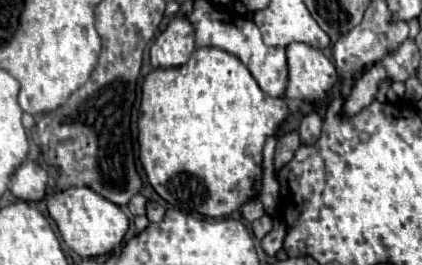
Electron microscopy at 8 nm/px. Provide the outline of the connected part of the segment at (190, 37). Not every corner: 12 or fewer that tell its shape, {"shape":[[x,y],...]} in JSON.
{"shape":[[174,17],[150,47],[150,63],[182,67],[194,27]]}

